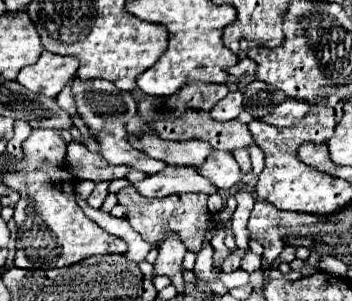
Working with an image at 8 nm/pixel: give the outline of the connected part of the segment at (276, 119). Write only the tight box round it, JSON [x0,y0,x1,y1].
[260,100,310,126]

